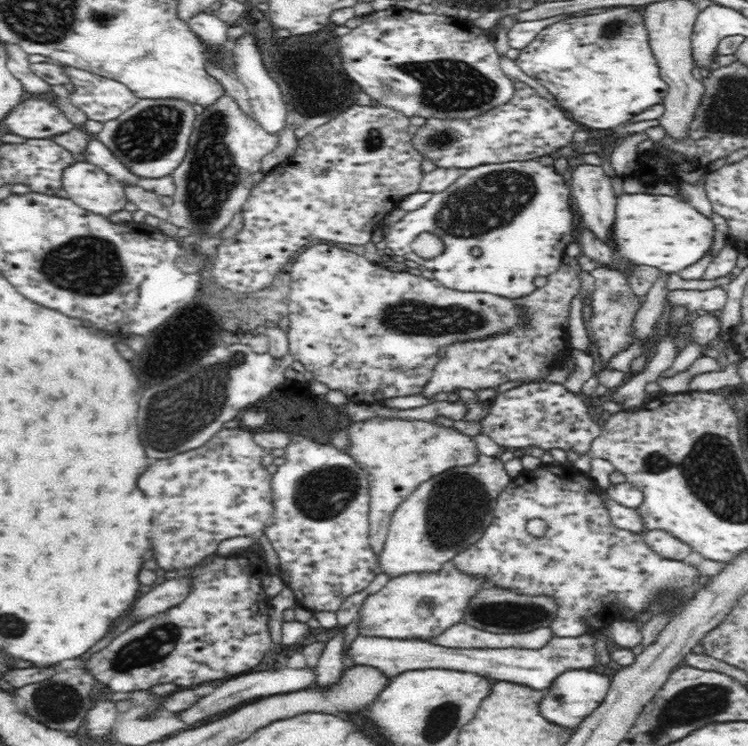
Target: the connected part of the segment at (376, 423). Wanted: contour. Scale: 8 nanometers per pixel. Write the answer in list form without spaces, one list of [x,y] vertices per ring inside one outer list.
[[[372,417],[347,426],[347,453],[365,470],[369,484],[369,541],[376,556],[383,549],[392,514],[417,486],[456,466],[472,466],[482,455],[474,438],[454,427],[412,418]]]

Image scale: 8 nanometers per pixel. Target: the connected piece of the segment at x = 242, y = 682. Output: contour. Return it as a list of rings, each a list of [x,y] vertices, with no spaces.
[[[284,668],[284,670],[276,669],[274,672],[272,670],[262,670],[262,672],[248,672],[248,674],[242,673],[242,676],[236,676],[232,680],[227,680],[215,688],[212,694],[204,696],[198,700],[198,704],[194,708],[188,708],[186,712],[180,714],[180,718],[188,724],[194,724],[202,718],[208,718],[212,714],[218,714],[222,710],[228,710],[236,704],[242,704],[246,700],[252,699],[264,699],[264,696],[274,697],[278,694],[288,694],[288,692],[298,692],[302,688],[308,688],[310,684],[314,684],[314,676],[316,672],[312,668]]]

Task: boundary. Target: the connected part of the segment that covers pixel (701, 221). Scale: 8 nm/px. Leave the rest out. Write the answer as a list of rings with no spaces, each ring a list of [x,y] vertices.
[[[621,194],[616,204],[616,238],[624,246],[626,258],[632,264],[654,266],[666,274],[678,274],[680,270],[696,264],[712,246],[714,224],[704,214],[696,212],[689,202],[678,197],[656,194]]]

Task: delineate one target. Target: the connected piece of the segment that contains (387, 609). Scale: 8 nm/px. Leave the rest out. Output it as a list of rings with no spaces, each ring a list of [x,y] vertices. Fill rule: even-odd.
[[[452,561],[446,562],[436,573],[400,574],[364,600],[358,612],[358,634],[397,640],[430,640],[462,622],[469,600],[484,584],[486,582],[481,577],[460,573]]]

